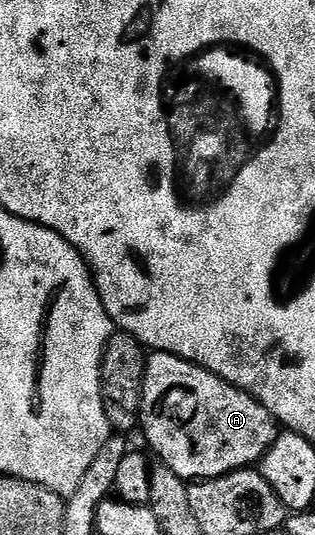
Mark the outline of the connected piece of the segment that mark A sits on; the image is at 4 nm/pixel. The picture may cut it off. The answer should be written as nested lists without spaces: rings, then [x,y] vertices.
[[[162,350],[150,353],[145,359],[145,379],[143,380],[143,392],[141,393],[141,416],[139,419],[140,429],[145,429],[145,438],[149,441],[149,446],[158,454],[160,465],[171,468],[175,476],[186,480],[204,480],[206,478],[218,478],[224,474],[230,474],[233,470],[243,470],[253,468],[261,461],[261,457],[269,451],[270,444],[277,439],[279,433],[278,423],[250,394],[244,394],[239,388],[235,388],[229,382],[225,382],[219,376],[215,376],[211,371],[205,370],[202,366],[196,366],[193,362],[188,362],[186,358],[180,358],[174,354],[168,354]]]

